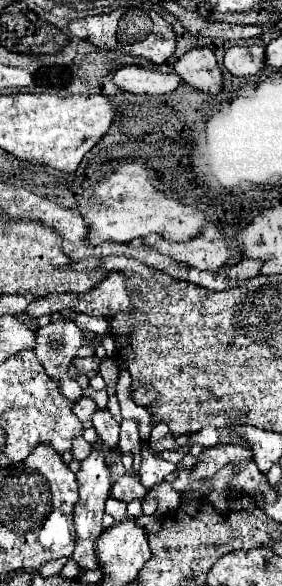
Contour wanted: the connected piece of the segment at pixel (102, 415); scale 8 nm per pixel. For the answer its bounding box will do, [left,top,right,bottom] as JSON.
[93,410,119,450]

